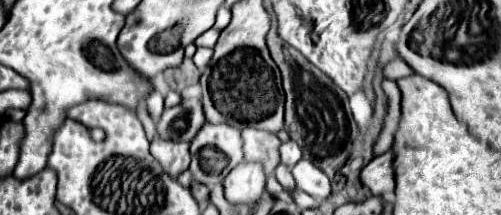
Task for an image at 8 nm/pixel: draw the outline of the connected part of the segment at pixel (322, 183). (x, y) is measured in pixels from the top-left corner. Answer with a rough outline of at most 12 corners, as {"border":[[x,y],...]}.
{"border":[[302,158],[292,168],[296,186],[310,196],[330,196],[330,180]]}

